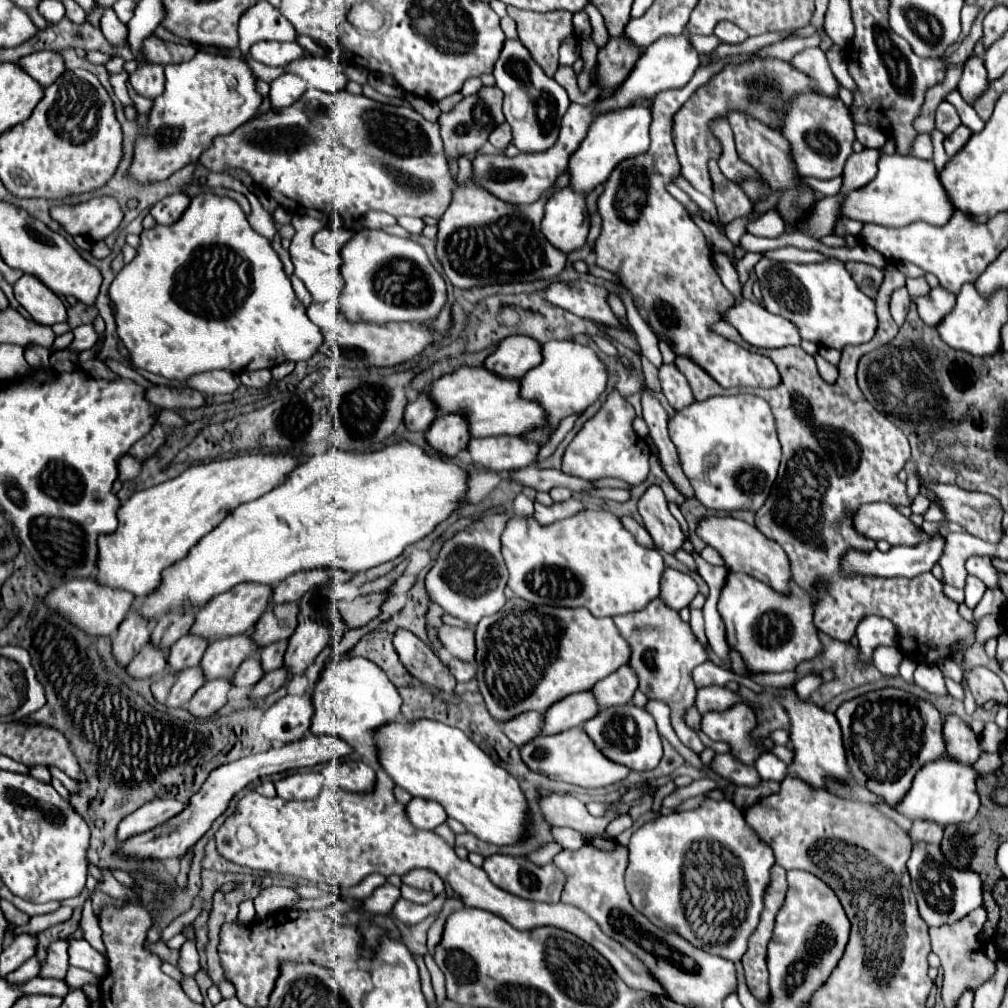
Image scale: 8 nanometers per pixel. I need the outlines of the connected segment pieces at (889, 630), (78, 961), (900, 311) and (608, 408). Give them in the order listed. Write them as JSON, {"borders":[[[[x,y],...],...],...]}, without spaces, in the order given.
{"borders":[[[[868,616],[862,620],[862,630],[858,632],[860,654],[858,660],[872,660],[876,646],[897,646],[898,636],[895,626],[887,618]]],[[[76,938],[68,940],[68,956],[70,956],[70,966],[90,970],[100,978],[106,974],[104,956],[100,952],[96,952],[84,938],[82,940],[76,940]]],[[[906,288],[894,290],[892,300],[890,300],[890,312],[892,312],[892,318],[894,318],[894,322],[896,322],[898,326],[904,322],[910,304],[912,304],[912,298],[910,298],[910,294],[908,294]]],[[[616,390],[610,392],[602,408],[590,420],[584,422],[580,432],[568,444],[562,460],[562,472],[584,480],[620,478],[630,486],[646,480],[650,448],[644,442],[644,438],[640,438],[634,432],[632,420],[634,420],[634,408]]]]}

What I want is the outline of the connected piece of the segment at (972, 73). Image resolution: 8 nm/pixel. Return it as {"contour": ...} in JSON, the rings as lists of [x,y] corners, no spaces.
{"contour":[[[970,56],[966,60],[964,74],[962,74],[962,80],[958,84],[958,92],[962,94],[962,98],[968,104],[972,104],[978,96],[984,94],[986,88],[988,88],[988,74],[984,68],[984,60],[978,56]]]}

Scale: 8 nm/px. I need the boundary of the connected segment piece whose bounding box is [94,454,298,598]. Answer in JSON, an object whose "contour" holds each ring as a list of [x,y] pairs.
{"contour":[[[246,454],[190,466],[174,480],[132,494],[118,508],[116,532],[98,536],[94,580],[108,588],[128,590],[136,598],[148,596],[158,586],[164,568],[182,560],[188,550],[218,526],[236,506],[256,500],[276,488],[296,464],[298,462],[292,456]]]}

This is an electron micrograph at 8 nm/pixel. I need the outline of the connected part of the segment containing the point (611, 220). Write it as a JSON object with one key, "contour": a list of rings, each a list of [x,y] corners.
{"contour":[[[738,54],[738,56],[726,56],[714,64],[700,66],[694,72],[694,78],[678,90],[666,90],[660,92],[654,98],[654,118],[650,124],[650,148],[644,154],[632,156],[622,160],[608,180],[604,182],[604,190],[598,198],[598,212],[602,216],[602,232],[596,240],[596,264],[604,270],[610,270],[620,278],[620,282],[628,288],[632,294],[632,300],[640,312],[640,316],[646,320],[646,324],[652,328],[658,340],[668,342],[674,350],[678,350],[678,356],[686,356],[692,362],[696,362],[702,370],[706,370],[722,388],[738,388],[738,386],[760,386],[760,388],[776,388],[780,382],[780,374],[770,358],[750,352],[732,340],[716,334],[712,330],[712,324],[722,320],[722,312],[728,312],[726,308],[734,306],[734,296],[726,290],[722,284],[714,264],[712,264],[712,248],[702,230],[694,224],[688,210],[668,194],[666,186],[674,182],[676,176],[680,176],[680,164],[676,158],[674,142],[672,142],[672,116],[680,110],[680,106],[694,94],[694,90],[702,84],[706,84],[712,76],[716,76],[722,68],[730,64],[744,64],[750,62],[754,54]]]}

